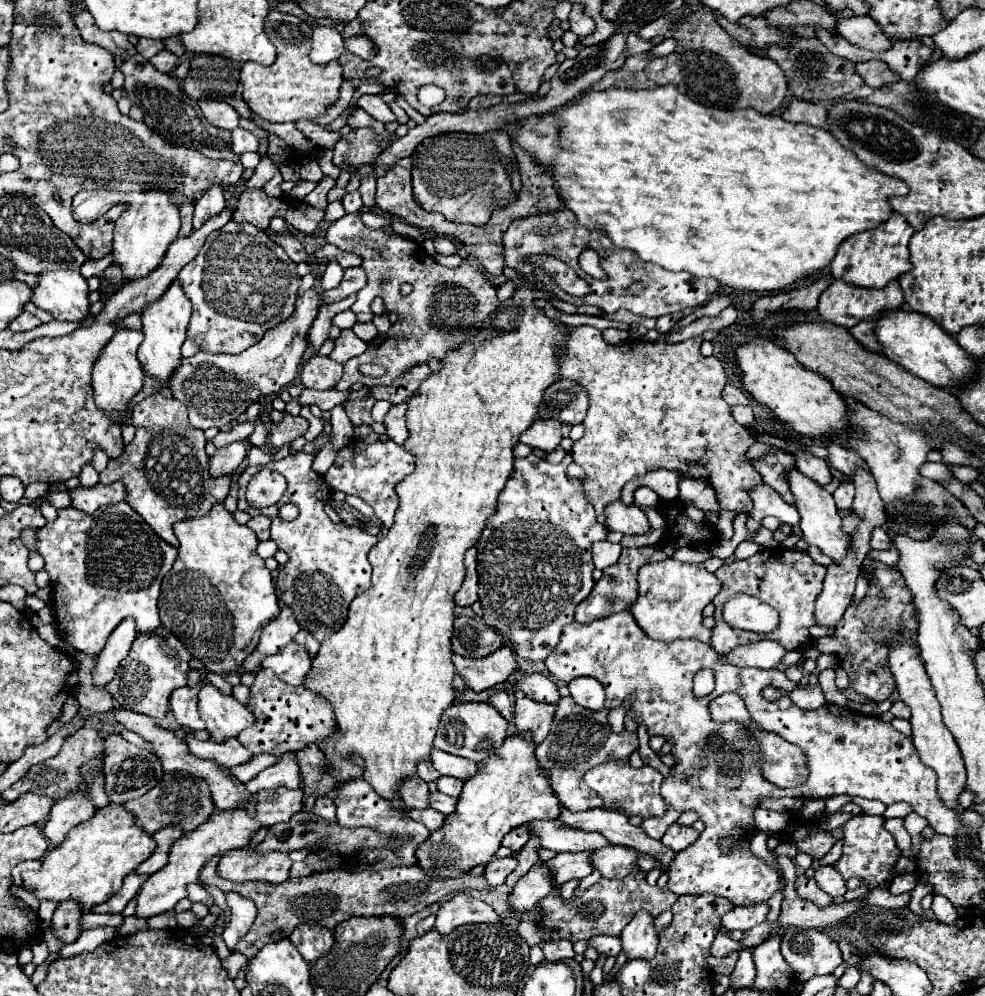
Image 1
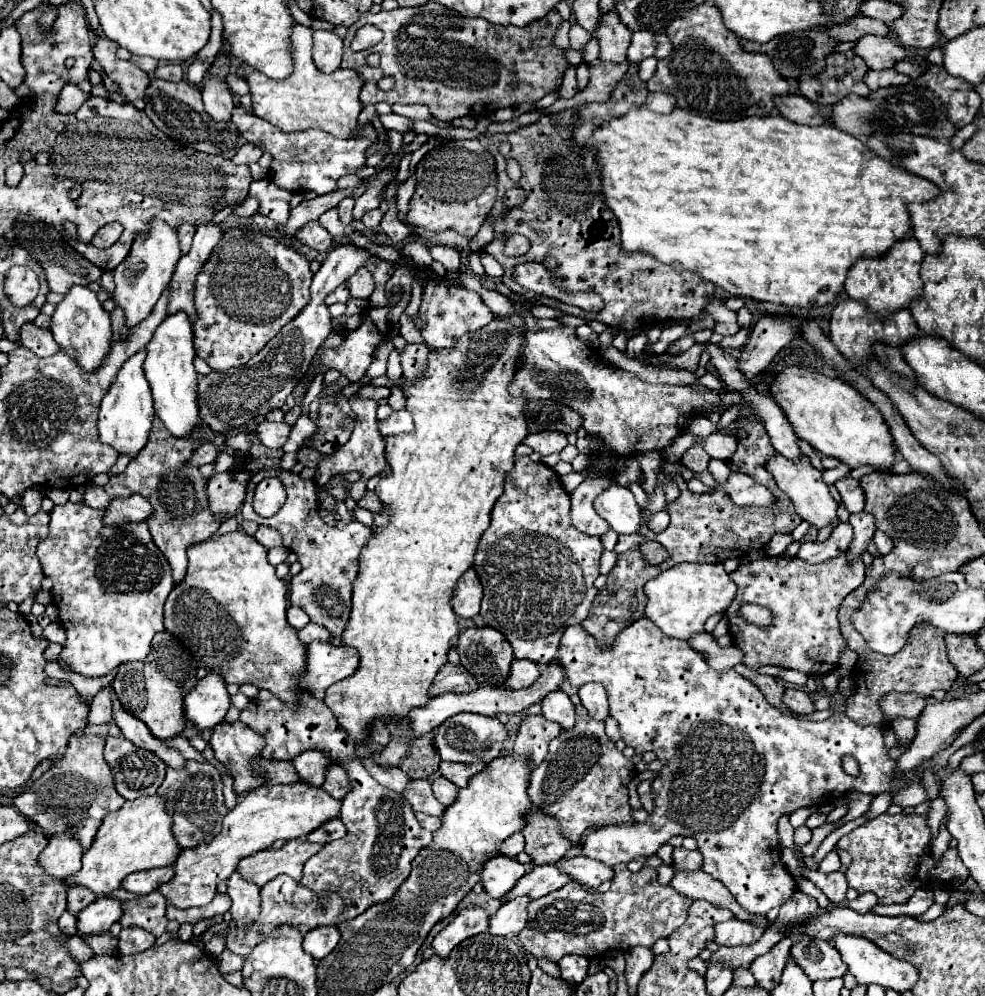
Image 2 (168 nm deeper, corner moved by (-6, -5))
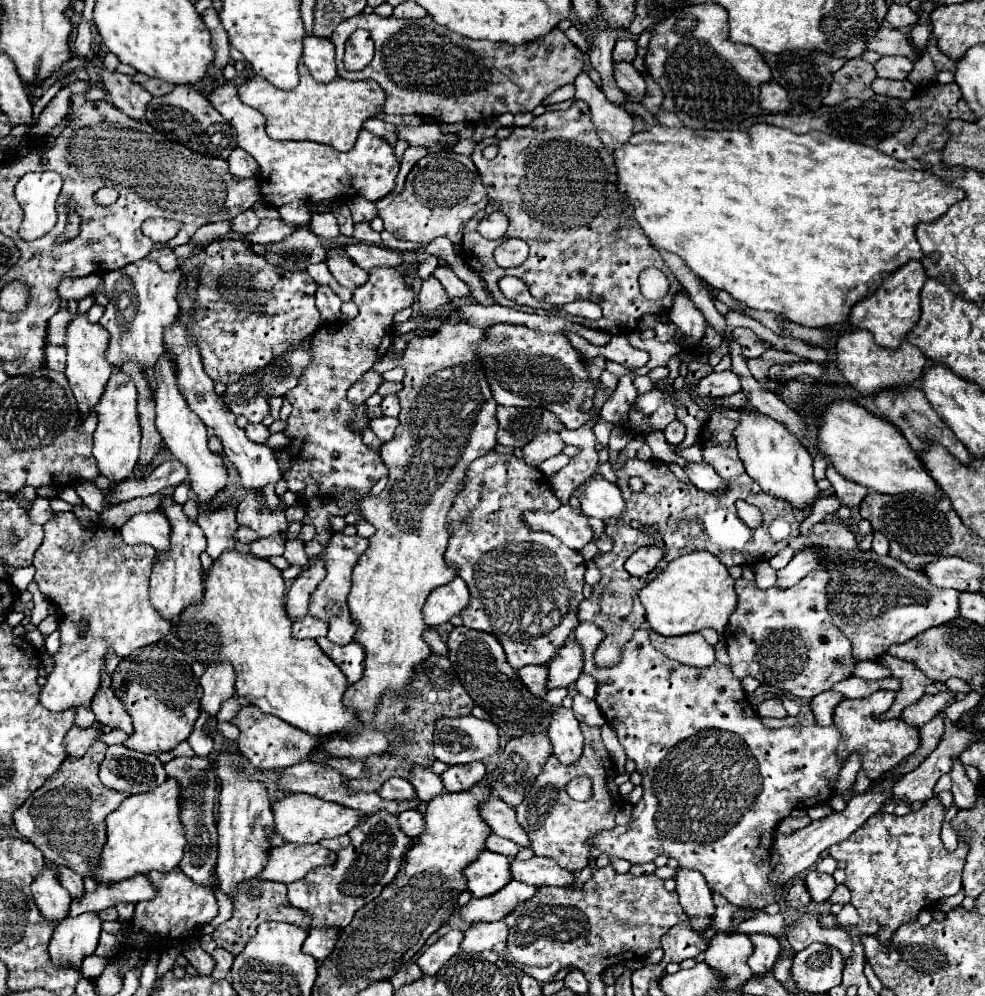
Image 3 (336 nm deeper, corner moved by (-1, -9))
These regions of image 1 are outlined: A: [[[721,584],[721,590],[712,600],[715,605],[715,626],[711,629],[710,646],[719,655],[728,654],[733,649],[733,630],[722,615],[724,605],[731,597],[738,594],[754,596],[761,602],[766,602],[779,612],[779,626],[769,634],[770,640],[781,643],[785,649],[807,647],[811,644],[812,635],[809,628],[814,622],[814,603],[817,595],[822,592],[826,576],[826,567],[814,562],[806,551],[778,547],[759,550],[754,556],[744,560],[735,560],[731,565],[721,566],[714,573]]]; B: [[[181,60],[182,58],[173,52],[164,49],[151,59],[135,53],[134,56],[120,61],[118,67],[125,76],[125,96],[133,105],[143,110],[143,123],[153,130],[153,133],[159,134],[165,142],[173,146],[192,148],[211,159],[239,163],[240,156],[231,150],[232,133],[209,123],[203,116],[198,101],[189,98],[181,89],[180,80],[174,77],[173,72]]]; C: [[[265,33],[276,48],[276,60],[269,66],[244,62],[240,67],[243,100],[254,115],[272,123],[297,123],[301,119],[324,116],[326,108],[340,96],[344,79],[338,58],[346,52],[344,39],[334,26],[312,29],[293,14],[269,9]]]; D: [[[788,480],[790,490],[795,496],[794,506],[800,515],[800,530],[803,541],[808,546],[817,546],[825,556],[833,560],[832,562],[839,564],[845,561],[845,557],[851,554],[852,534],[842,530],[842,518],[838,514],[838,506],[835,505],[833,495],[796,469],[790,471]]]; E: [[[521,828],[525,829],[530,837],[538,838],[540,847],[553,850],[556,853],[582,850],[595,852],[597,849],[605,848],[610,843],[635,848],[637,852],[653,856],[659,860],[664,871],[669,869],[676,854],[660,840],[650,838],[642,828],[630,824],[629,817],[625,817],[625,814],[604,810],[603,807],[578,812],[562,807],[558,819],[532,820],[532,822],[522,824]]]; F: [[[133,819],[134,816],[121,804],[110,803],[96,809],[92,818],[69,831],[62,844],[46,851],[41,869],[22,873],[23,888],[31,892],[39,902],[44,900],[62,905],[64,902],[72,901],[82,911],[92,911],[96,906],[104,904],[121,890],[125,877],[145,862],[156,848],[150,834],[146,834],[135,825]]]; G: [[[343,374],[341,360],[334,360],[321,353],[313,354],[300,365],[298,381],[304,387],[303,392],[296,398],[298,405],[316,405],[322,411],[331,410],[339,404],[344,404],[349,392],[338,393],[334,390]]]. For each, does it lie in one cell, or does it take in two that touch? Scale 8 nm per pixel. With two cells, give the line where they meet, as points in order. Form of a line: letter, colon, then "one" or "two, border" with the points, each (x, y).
A: one
B: two, border (149, 59), (148, 61), (160, 71), (172, 74)
C: two, border (312, 29), (308, 57), (317, 64), (324, 64), (334, 59), (337, 60)
D: one
E: two, border (557, 819), (567, 826), (597, 831), (609, 842)
F: one
G: two, border (304, 388), (319, 389), (333, 389)

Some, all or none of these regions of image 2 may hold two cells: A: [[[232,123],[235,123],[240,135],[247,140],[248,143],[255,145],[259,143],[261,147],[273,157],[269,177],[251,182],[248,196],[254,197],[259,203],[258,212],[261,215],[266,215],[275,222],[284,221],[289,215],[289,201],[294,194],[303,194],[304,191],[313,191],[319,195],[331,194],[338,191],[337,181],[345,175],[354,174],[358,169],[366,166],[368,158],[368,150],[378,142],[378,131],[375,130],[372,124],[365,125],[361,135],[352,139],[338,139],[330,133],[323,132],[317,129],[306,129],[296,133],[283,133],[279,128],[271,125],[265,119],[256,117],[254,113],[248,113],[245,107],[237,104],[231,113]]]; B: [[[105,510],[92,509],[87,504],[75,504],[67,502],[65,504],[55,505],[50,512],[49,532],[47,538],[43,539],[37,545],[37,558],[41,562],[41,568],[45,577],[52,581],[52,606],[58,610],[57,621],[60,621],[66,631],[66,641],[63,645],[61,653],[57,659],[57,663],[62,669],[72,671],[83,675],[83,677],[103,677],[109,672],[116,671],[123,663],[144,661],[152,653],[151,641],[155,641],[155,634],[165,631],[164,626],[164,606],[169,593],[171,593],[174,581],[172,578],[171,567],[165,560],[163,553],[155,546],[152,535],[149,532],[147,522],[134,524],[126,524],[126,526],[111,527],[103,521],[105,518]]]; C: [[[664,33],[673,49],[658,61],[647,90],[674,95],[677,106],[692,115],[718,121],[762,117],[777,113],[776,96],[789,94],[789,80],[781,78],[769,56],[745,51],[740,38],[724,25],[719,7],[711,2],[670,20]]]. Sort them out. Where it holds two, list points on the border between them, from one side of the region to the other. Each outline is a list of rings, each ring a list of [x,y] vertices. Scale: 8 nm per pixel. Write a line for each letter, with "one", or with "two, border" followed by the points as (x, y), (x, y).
A: two, border (269, 177), (274, 184), (284, 190), (289, 190), (293, 194)
B: one
C: one

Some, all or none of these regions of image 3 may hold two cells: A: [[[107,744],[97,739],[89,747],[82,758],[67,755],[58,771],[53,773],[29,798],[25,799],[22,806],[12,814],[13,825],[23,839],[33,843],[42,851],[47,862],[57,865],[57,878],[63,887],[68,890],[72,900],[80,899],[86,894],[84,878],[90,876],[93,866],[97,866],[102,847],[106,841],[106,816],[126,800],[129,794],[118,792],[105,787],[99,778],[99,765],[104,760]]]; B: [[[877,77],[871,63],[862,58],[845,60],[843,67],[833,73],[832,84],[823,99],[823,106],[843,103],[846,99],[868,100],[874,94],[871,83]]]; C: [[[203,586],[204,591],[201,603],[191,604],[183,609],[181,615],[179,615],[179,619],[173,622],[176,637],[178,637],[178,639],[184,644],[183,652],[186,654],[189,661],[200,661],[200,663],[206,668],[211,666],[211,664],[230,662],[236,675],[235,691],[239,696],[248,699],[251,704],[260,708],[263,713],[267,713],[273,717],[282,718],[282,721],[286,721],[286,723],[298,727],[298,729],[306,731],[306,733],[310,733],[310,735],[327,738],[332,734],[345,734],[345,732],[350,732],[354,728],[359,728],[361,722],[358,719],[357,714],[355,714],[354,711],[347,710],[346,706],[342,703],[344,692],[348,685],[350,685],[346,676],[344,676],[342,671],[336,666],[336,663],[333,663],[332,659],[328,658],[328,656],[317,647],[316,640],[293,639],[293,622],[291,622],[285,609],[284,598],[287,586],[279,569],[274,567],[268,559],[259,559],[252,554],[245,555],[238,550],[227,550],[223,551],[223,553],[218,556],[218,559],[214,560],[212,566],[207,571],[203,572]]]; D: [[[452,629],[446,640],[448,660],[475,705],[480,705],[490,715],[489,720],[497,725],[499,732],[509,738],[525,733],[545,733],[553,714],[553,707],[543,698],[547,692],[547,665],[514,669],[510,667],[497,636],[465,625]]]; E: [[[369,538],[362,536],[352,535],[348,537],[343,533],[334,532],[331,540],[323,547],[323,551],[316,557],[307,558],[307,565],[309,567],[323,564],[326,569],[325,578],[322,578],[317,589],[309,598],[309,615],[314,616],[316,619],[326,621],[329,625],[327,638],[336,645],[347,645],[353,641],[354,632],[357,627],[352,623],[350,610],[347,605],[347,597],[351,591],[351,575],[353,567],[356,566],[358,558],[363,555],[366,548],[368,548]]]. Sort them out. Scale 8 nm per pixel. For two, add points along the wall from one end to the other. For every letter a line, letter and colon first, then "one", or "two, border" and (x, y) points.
A: two, border (57, 866), (67, 866), (84, 877)
B: one
C: one
D: two, border (517, 669), (516, 673), (521, 683), (533, 694), (542, 698)
E: one

